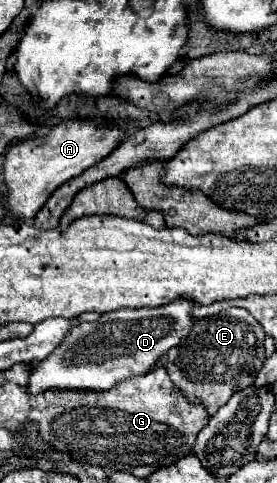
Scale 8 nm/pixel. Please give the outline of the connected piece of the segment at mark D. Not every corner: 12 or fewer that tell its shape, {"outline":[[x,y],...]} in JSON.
{"outline":[[197,302],[121,308],[73,328],[29,390],[109,390],[147,374]]}

